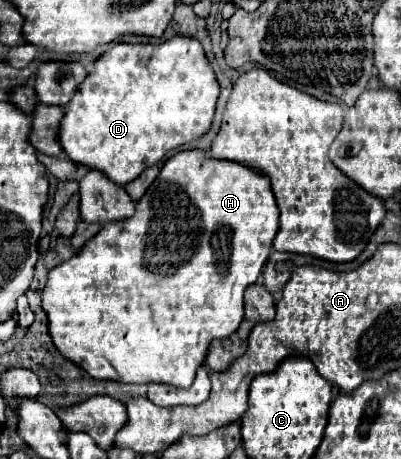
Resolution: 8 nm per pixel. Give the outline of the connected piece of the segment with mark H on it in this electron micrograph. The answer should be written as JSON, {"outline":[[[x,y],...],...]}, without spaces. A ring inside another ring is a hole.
{"outline":[[[188,150],[174,154],[160,170],[158,178],[150,184],[148,192],[136,204],[136,212],[128,220],[120,220],[120,224],[104,224],[100,232],[84,244],[80,252],[76,252],[70,260],[54,266],[48,272],[46,286],[42,290],[42,310],[48,316],[48,332],[54,346],[60,354],[86,370],[94,380],[116,380],[126,384],[172,384],[180,388],[188,388],[194,382],[196,370],[204,364],[208,348],[216,338],[228,338],[236,332],[242,316],[244,316],[244,292],[250,284],[256,284],[262,268],[272,250],[272,240],[278,232],[278,206],[270,188],[270,180],[248,166],[228,160],[208,158],[202,150]]]}

